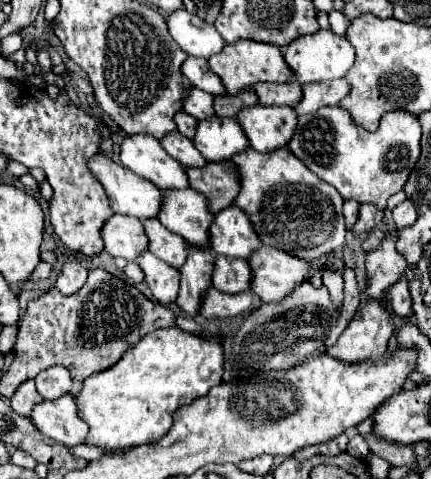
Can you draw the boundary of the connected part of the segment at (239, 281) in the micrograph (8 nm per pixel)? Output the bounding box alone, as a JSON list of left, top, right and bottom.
[212,256,252,294]

